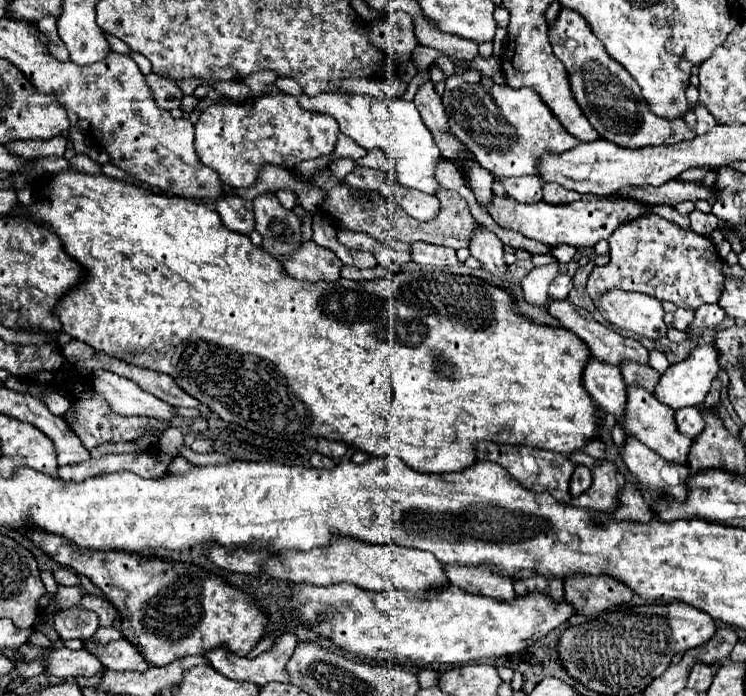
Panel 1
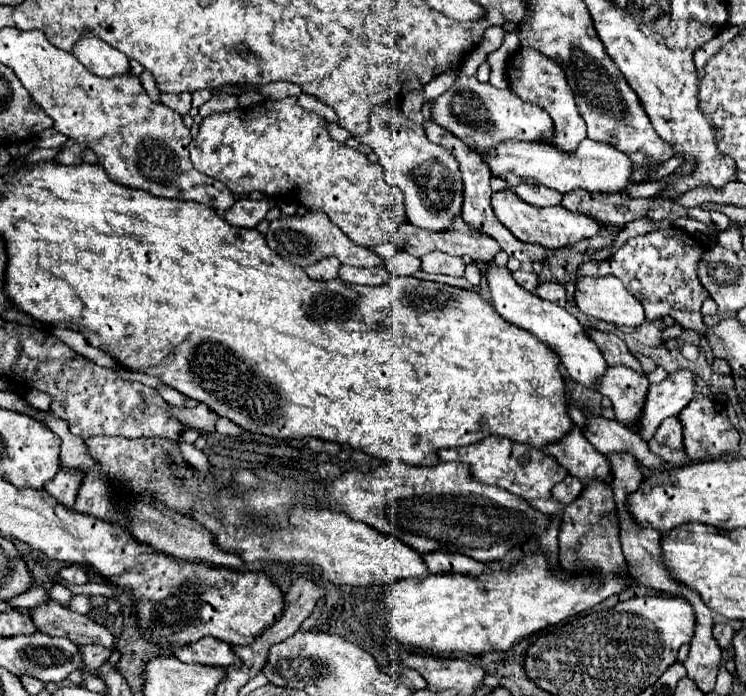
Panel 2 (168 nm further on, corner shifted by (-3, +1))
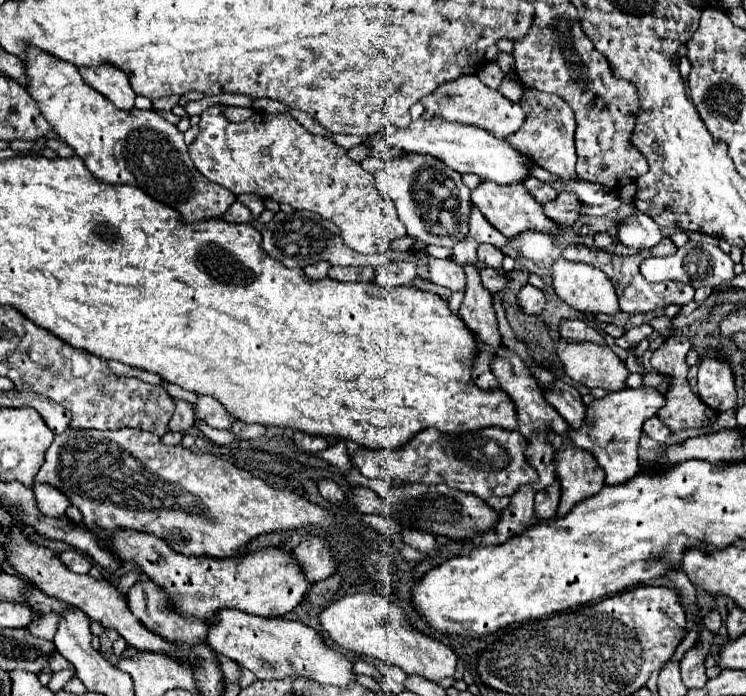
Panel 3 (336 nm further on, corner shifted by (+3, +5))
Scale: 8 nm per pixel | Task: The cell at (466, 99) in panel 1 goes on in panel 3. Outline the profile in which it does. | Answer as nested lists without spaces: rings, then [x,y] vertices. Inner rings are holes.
[[[460,76],[458,80],[450,80],[446,84],[440,84],[428,98],[422,100],[422,104],[430,110],[434,110],[436,116],[460,122],[460,124],[472,124],[478,128],[484,128],[492,134],[498,134],[500,138],[514,134],[520,130],[522,122],[526,120],[526,114],[516,102],[510,102],[504,98],[498,90],[488,88],[480,82],[480,78],[474,76]]]

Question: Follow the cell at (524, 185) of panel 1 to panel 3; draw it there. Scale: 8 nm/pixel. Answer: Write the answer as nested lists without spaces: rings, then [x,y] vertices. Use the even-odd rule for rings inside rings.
[[[530,176],[530,180],[524,180],[524,186],[534,196],[534,200],[540,204],[546,204],[546,202],[554,200],[554,196],[558,196],[558,192],[550,184],[546,184],[538,178],[532,178],[532,176]]]

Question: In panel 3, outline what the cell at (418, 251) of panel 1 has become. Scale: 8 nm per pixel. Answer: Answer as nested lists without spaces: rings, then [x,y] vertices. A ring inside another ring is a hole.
[[[428,256],[428,272],[430,272],[430,280],[434,284],[446,286],[450,290],[462,290],[466,284],[462,266],[458,266],[452,258],[438,260],[434,256]]]

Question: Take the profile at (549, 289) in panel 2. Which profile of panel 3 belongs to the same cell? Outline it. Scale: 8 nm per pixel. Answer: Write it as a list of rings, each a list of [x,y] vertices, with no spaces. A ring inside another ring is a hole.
[[[526,284],[520,292],[518,292],[518,306],[526,312],[526,314],[540,314],[546,308],[546,296],[540,288]]]

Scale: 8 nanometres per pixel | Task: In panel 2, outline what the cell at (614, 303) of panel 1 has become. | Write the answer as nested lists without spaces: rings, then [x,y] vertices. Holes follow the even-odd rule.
[[[614,276],[576,278],[574,304],[586,316],[612,322],[616,326],[640,326],[644,308]]]

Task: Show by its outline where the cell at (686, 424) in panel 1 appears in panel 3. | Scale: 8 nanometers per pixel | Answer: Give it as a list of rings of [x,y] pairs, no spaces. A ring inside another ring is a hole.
[[[652,416],[650,420],[644,422],[644,434],[648,434],[650,438],[654,438],[656,442],[664,444],[666,438],[670,436],[670,430],[668,430],[668,426],[664,426],[664,422],[658,416]]]

